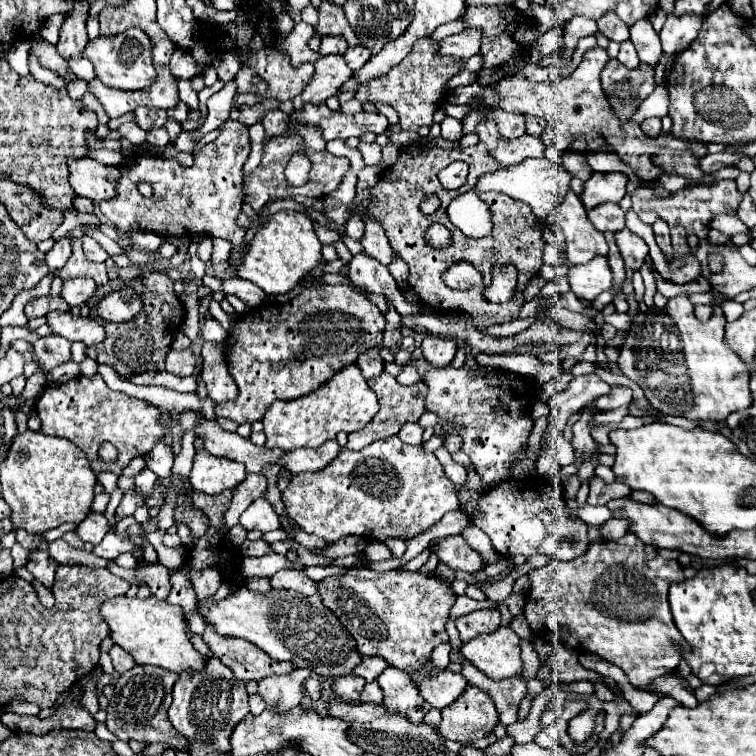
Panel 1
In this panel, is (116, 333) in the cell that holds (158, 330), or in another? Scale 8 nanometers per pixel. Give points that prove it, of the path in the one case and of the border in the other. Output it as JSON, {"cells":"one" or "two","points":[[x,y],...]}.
{"cells":"one","points":[[137,332]]}

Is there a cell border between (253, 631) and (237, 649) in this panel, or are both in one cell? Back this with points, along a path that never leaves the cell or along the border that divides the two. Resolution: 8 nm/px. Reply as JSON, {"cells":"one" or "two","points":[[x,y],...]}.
{"cells":"two","points":[[208,625],[219,636],[245,639],[261,648],[261,650],[264,650],[275,660],[294,662],[296,668]]}

